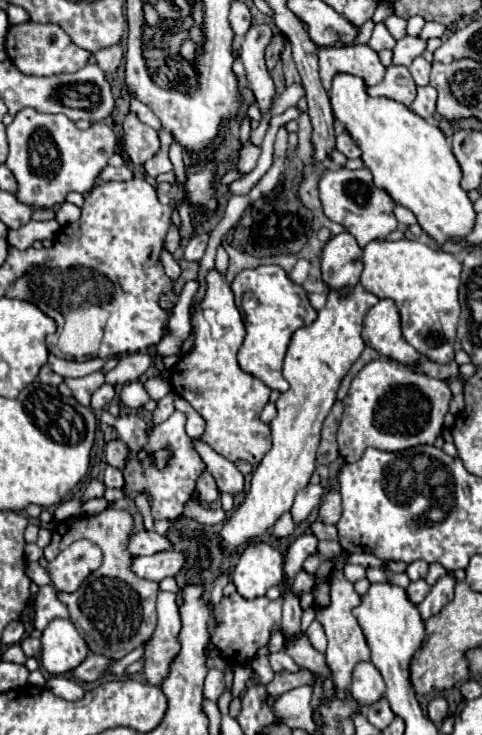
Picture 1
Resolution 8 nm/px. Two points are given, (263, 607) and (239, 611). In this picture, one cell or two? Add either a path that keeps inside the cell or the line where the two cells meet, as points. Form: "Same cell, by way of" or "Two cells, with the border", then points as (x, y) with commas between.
Same cell, by way of (251, 609)

